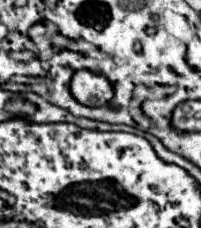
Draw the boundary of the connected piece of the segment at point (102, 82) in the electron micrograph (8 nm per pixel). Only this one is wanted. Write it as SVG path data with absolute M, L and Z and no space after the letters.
M79 70L71 80L71 94L85 106L103 106L113 98L113 88L107 78L89 70Z

